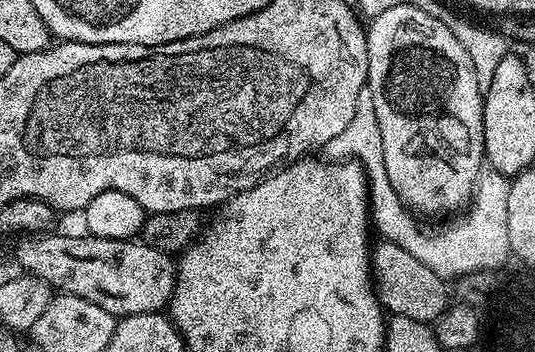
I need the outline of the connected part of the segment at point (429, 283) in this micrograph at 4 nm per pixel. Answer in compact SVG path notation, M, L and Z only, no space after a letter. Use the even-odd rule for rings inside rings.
M378 241L372 247L372 278L378 302L390 315L403 315L423 325L437 324L448 310L448 287L428 265L420 265L400 245Z

